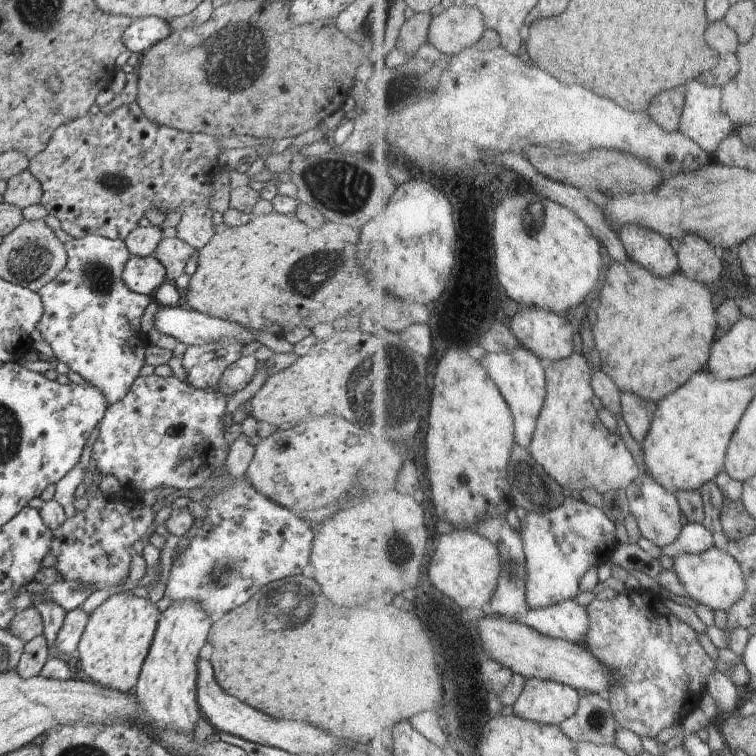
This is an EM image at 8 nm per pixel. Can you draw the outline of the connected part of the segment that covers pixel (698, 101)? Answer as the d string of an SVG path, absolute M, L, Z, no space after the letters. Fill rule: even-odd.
M692 82L682 119L681 131L715 156L724 140L739 128L735 120L724 112L724 97L724 87L709 87Z

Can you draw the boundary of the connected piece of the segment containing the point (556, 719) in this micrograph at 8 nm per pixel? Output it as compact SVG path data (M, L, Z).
M529 677L528 688L514 705L515 713L545 725L561 725L576 716L583 703L579 688L556 681Z

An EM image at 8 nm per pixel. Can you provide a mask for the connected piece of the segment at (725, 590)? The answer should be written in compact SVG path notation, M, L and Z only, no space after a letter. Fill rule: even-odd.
M720 547L712 548L704 554L682 554L676 559L675 570L682 576L688 592L699 603L709 605L712 609L724 610L728 614L736 604L748 596L748 576L743 564L730 552Z

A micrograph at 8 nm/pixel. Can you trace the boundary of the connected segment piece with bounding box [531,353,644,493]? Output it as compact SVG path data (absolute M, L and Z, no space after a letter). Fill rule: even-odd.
M574 353L567 359L549 362L547 369L549 372L549 395L534 444L531 447L534 456L546 467L552 478L558 479L565 488L580 492L586 488L595 488L602 493L620 489L627 490L643 475L643 467L623 435L621 433L614 434L602 422L600 408L594 402L594 398L597 396L594 381L596 372L592 368L590 360L584 356L584 353Z

